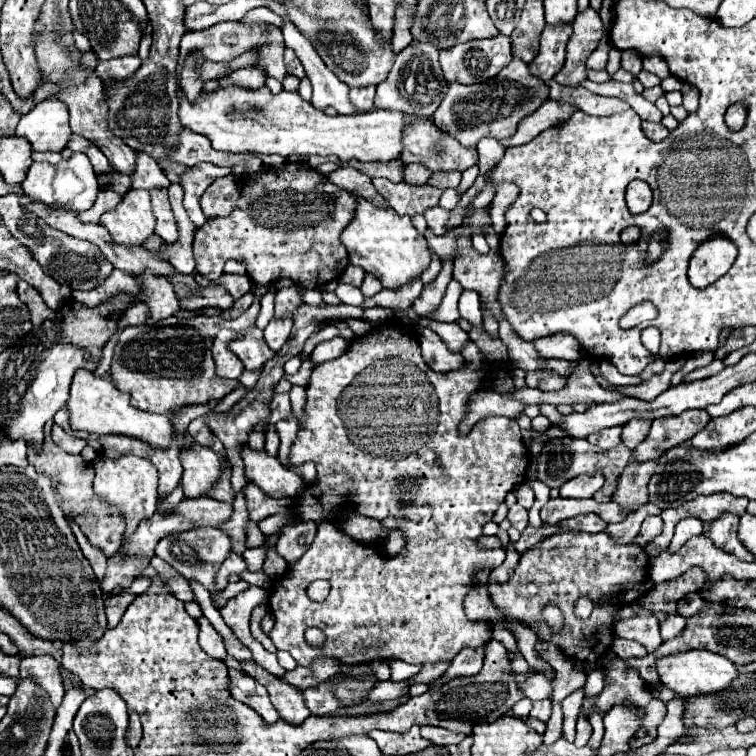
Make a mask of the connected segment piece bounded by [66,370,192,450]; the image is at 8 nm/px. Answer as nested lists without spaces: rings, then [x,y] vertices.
[[[78,370],[74,376],[72,388],[70,388],[70,398],[66,408],[70,410],[70,426],[72,430],[84,430],[92,434],[120,434],[120,436],[130,436],[138,438],[150,446],[166,450],[172,442],[176,442],[180,448],[190,448],[192,438],[188,432],[176,432],[174,424],[166,416],[156,416],[156,414],[146,414],[130,404],[130,396],[122,394],[110,380],[98,378],[88,370]]]

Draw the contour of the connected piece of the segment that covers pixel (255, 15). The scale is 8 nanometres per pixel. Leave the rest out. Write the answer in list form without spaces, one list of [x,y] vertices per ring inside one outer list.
[[[260,6],[260,8],[252,8],[248,10],[248,14],[240,20],[240,24],[274,24],[274,26],[282,26],[278,14],[274,14],[272,10]]]

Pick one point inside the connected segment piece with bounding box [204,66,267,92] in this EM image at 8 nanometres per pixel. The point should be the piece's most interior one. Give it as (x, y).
(252, 78)

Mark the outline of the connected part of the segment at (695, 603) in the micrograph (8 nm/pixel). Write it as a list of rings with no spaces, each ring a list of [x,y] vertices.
[[[688,594],[686,598],[688,598],[688,604],[686,604],[686,606],[678,606],[678,612],[680,612],[682,616],[686,616],[686,618],[696,616],[696,614],[702,612],[706,606],[712,604],[712,602],[706,602],[704,598],[700,598],[700,594]]]

